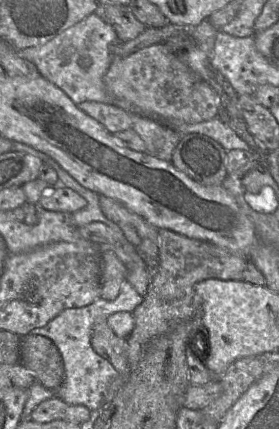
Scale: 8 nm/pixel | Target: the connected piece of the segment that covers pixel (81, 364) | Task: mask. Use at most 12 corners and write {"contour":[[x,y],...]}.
{"contour":[[125,279],[116,299],[65,309],[32,335],[51,339],[65,377],[56,396],[92,413],[120,374],[92,347],[97,319],[144,297]]}

